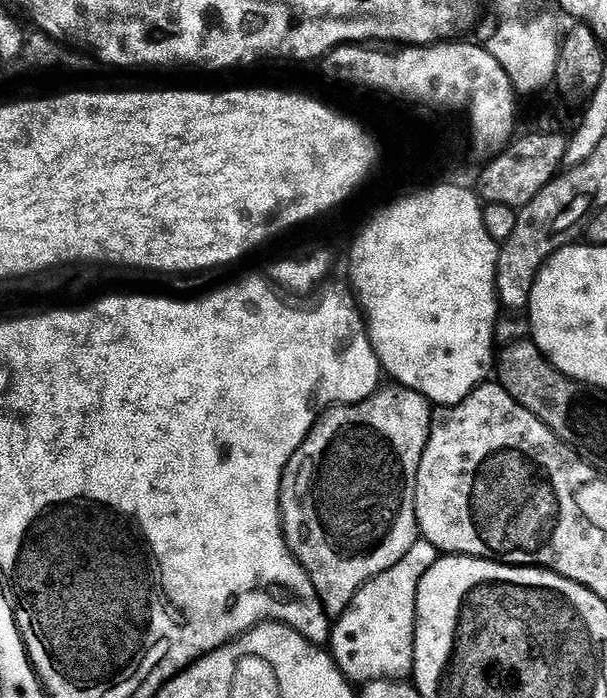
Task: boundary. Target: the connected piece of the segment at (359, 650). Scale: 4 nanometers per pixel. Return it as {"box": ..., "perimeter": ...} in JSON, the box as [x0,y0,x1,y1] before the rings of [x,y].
{"box":[330,539,438,682],"perimeter":[[[417,539],[416,545],[410,549],[408,560],[396,568],[396,572],[388,572],[384,580],[376,580],[372,588],[360,585],[355,589],[356,597],[352,605],[340,616],[340,621],[333,623],[330,628],[330,655],[336,661],[341,673],[347,676],[349,681],[366,680],[364,682],[375,682],[381,678],[404,678],[412,671],[412,635],[415,627],[408,628],[408,592],[416,593],[416,586],[424,572],[437,559],[438,553],[427,540]]]}

